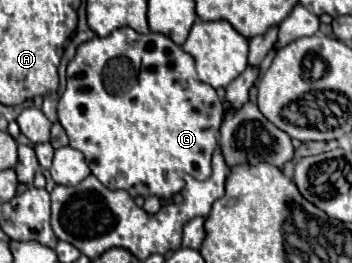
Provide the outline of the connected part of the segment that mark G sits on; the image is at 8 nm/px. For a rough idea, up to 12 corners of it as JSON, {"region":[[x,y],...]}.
{"region":[[160,33],[94,37],[58,121],[92,175],[170,201],[224,117]]}

